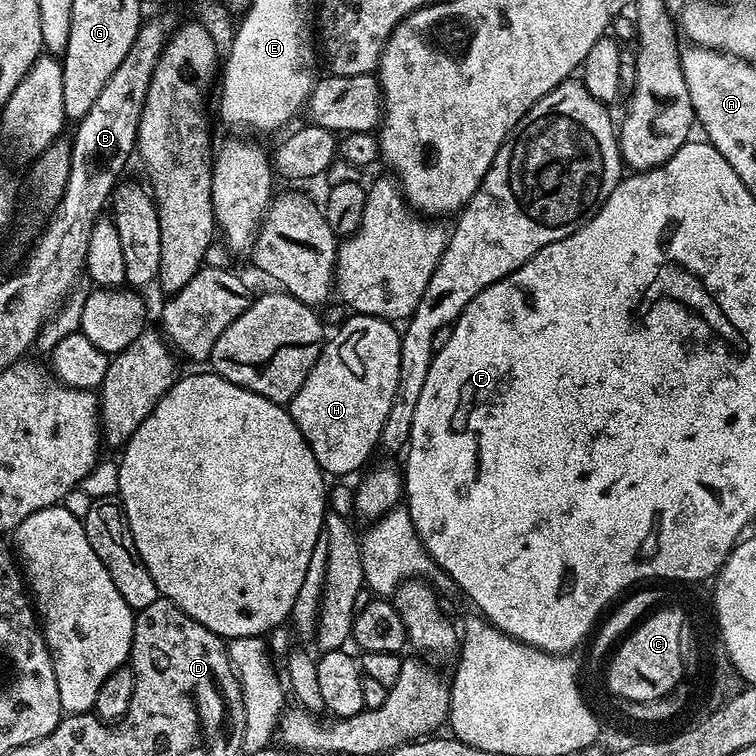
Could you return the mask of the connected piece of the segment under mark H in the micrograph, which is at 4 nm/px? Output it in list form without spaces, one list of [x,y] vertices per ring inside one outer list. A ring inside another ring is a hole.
[[[377,316],[349,317],[339,325],[340,333],[333,340],[325,339],[318,362],[314,362],[306,382],[302,382],[302,390],[287,405],[318,466],[329,477],[336,476],[332,478],[348,478],[351,472],[359,473],[369,463],[398,390],[401,333],[397,325]]]

